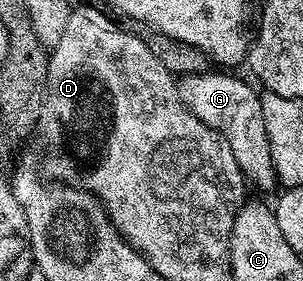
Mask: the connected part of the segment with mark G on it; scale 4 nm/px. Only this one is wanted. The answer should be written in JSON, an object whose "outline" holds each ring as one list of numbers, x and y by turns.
{"outline":[[201,72,183,75,176,83,176,94,179,96,181,104,191,114,198,116,198,120,202,120,202,124,206,124,214,132,218,132,222,136,222,140,226,140,226,144,230,144,230,152,234,152,234,160,238,160,238,168,251,185,253,182,260,190,274,189,273,191,275,191,278,186,278,179,270,152,270,140,266,136,266,120,262,116,262,104,257,87,251,81,248,83,243,82,240,78,235,78,232,75,235,73,232,72,212,73]]}

